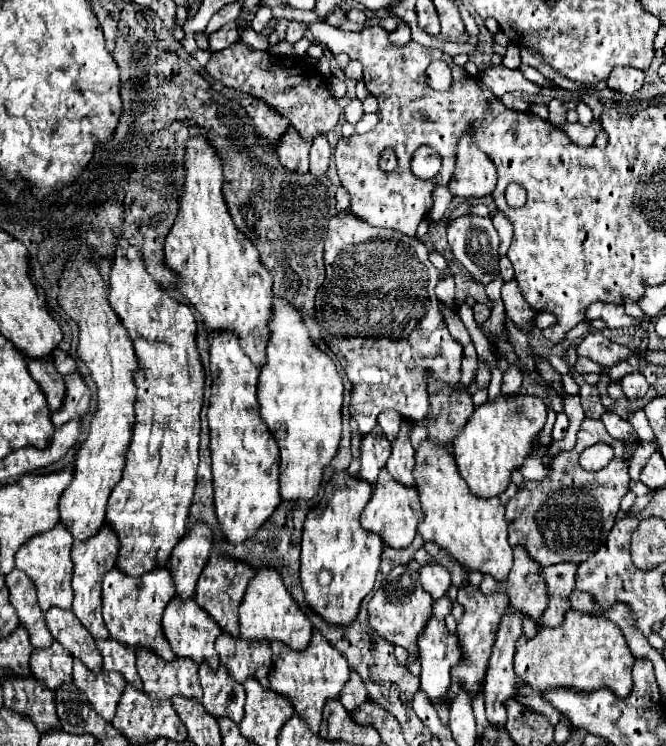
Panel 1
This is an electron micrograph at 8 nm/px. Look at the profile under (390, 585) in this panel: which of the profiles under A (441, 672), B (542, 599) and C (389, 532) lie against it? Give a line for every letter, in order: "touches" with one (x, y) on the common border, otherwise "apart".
A: touches (420, 636)
B: apart
C: apart

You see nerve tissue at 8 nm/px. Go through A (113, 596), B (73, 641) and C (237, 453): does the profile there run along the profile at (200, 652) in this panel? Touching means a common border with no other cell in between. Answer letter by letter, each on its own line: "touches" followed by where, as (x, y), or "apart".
A: touches (162, 627)
B: apart
C: apart

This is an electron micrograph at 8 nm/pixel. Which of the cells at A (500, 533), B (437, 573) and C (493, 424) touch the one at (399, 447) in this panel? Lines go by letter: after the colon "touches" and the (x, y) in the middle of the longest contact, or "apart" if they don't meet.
A: touches (413, 468)
B: apart
C: apart

